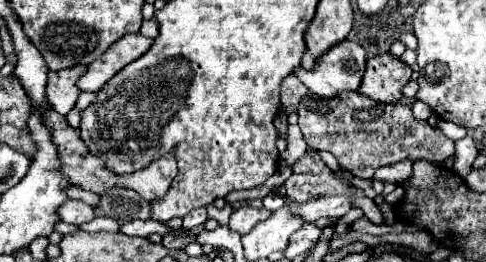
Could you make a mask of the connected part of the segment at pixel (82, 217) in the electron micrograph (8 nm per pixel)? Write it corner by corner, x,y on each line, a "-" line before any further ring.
64,201
62,207
58,209
58,217
66,223
72,223
72,225
82,225
82,223
88,223
96,217
94,209
82,201

